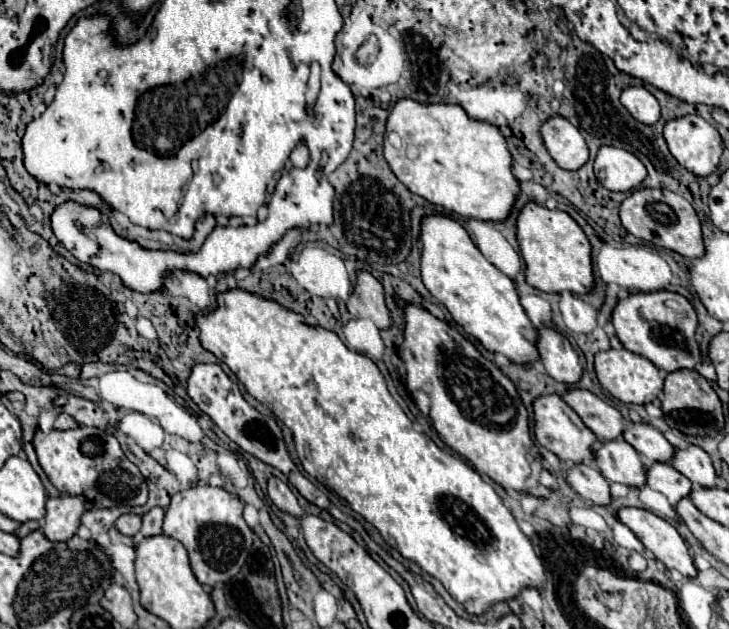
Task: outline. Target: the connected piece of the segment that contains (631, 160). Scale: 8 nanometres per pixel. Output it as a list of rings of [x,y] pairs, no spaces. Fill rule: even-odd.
[[[605,145],[595,159],[595,177],[609,191],[629,191],[647,177],[647,169],[629,151]]]

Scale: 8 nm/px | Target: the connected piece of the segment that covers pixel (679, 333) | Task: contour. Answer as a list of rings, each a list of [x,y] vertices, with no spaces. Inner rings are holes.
[[[671,291],[631,293],[629,297],[617,301],[611,313],[611,323],[615,327],[615,335],[619,337],[621,345],[631,353],[649,359],[657,369],[671,373],[677,369],[695,369],[695,365],[701,363],[701,351],[695,341],[697,315],[691,303],[679,293]],[[669,299],[677,301],[683,307],[683,315],[665,305],[665,301]]]

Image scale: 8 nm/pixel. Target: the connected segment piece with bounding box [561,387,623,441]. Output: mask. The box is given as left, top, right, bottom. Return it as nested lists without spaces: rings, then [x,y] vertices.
[[[573,387],[561,393],[561,399],[581,417],[581,421],[597,435],[597,439],[611,441],[623,433],[621,413],[591,391]]]

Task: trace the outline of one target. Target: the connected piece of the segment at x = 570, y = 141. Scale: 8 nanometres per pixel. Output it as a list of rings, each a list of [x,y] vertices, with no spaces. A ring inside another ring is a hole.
[[[553,117],[545,121],[541,127],[541,135],[549,155],[561,169],[577,171],[587,163],[589,159],[587,143],[579,129],[573,127],[567,119]]]

